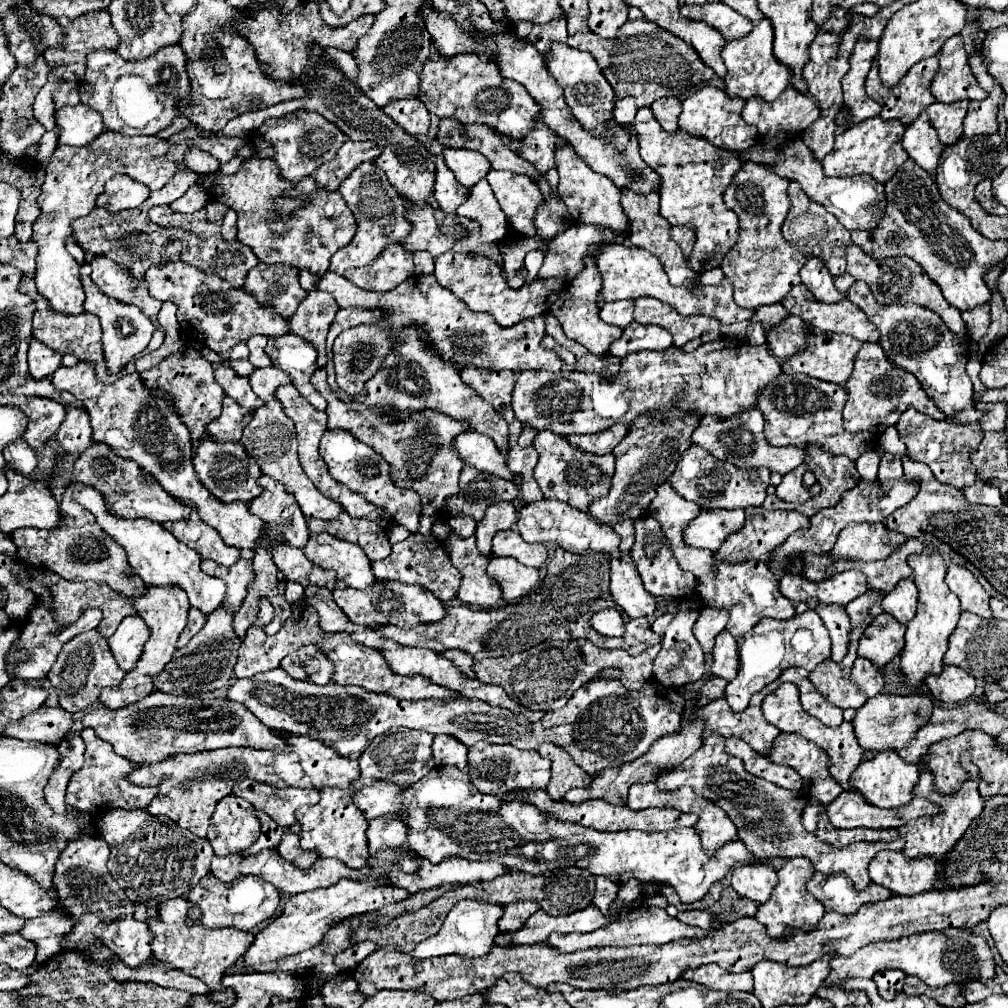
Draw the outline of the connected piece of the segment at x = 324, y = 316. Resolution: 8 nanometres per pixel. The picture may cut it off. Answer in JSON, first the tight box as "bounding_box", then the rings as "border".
{"bounding_box":[290,291,338,363],"border":[[[312,291],[308,293],[306,301],[300,303],[298,311],[290,319],[292,333],[304,337],[310,341],[316,351],[318,351],[318,361],[316,363],[326,363],[326,333],[330,329],[330,323],[338,311],[338,303],[334,297],[326,291]]]}

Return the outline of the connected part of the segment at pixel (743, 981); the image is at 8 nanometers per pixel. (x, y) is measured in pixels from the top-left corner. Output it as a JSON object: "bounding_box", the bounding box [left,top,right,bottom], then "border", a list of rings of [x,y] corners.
{"bounding_box":[682,965,752,991],"border":[[[704,965],[688,969],[682,973],[682,979],[700,983],[708,989],[722,991],[752,991],[752,973],[730,973],[718,965]]]}

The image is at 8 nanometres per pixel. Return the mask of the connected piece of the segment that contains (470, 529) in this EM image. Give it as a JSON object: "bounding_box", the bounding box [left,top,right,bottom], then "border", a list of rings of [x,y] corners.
{"bounding_box":[448,515,476,539],"border":[[[456,515],[456,517],[450,517],[448,519],[448,525],[452,527],[454,533],[462,535],[462,539],[466,537],[472,537],[474,531],[476,531],[476,521],[470,519],[470,517],[464,517],[464,515]]]}

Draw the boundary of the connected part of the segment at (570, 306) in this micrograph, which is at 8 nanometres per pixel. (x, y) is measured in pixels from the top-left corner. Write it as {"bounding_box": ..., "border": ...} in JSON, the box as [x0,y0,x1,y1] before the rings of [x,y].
{"bounding_box":[550,245,622,355],"border":[[[596,245],[588,249],[588,253],[584,257],[584,269],[580,271],[580,275],[576,275],[576,279],[572,279],[564,287],[564,291],[552,303],[550,313],[560,321],[568,339],[574,339],[574,341],[582,343],[594,355],[602,355],[602,353],[608,351],[612,341],[616,341],[622,335],[622,329],[604,323],[598,315],[598,311],[600,311],[598,309],[598,293],[602,289],[602,279],[600,279],[600,273],[596,269],[596,253],[598,253]]]}

